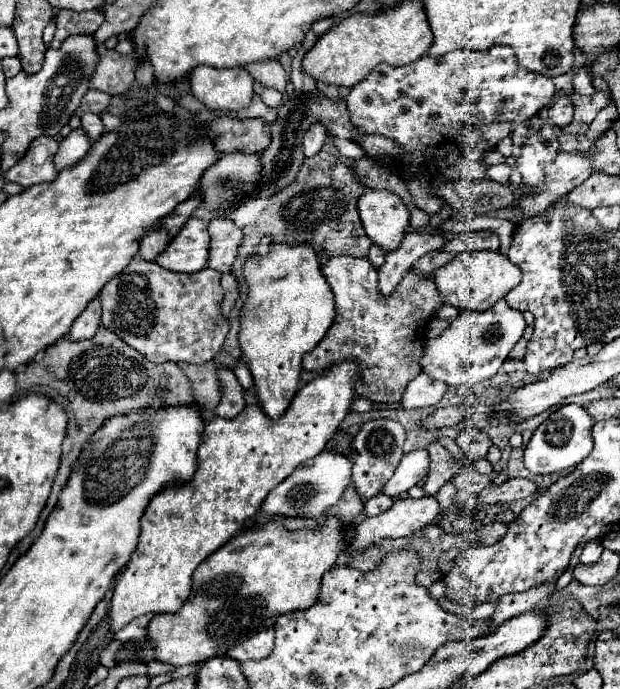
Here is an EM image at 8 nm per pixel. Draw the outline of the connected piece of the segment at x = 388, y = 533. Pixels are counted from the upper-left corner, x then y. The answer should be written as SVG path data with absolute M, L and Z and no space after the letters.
M426 495L422 499L398 499L392 509L388 509L386 513L380 513L376 517L368 517L366 521L362 521L360 525L356 525L354 529L354 541L352 541L352 551L348 551L348 555L354 553L362 553L374 545L378 545L384 539L400 539L400 537L408 537L414 531L422 529L424 525L430 525L432 519L440 513L440 505L436 501L436 497Z

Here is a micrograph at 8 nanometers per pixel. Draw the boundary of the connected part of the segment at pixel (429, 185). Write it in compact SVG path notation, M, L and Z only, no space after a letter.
M492 47L488 53L480 53L480 51L450 51L450 53L442 55L442 57L424 55L418 61L412 61L408 65L402 65L400 69L392 69L392 65L378 65L376 69L372 69L372 73L364 81L360 81L360 85L354 85L348 91L348 95L346 95L346 107L348 107L348 113L350 113L350 123L360 133L378 133L378 135L384 135L384 137L392 139L396 145L400 145L406 155L410 155L410 159L404 159L404 169L410 173L410 177L406 177L408 191L410 191L412 201L414 201L414 205L418 209L422 209L428 215L434 215L444 205L444 199L438 195L438 189L442 187L442 183L446 183L446 181L462 181L462 179L472 179L472 181L484 179L486 177L486 169L488 169L488 165L484 163L484 153L486 151L494 151L496 145L504 137L510 137L512 135L512 131L516 129L518 123L526 121L528 117L536 115L542 107L546 107L550 103L550 99L554 97L554 91L556 89L554 89L552 79L542 77L538 73L532 73L532 71L516 65L516 55L512 53L512 49L508 49L508 47Z

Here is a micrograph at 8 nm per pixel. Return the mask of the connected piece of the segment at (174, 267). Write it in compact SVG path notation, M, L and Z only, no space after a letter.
M190 217L156 261L168 271L198 273L208 267L208 245L208 221Z

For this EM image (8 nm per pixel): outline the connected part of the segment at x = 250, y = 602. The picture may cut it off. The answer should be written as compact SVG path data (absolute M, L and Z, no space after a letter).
M328 517L318 529L288 531L280 523L266 523L232 537L196 569L192 595L184 607L172 615L154 615L148 637L156 649L144 649L144 663L156 659L180 667L224 657L230 649L230 631L232 645L238 645L260 629L274 627L280 615L308 609L318 599L322 575L336 565L346 539L348 531L336 517Z

